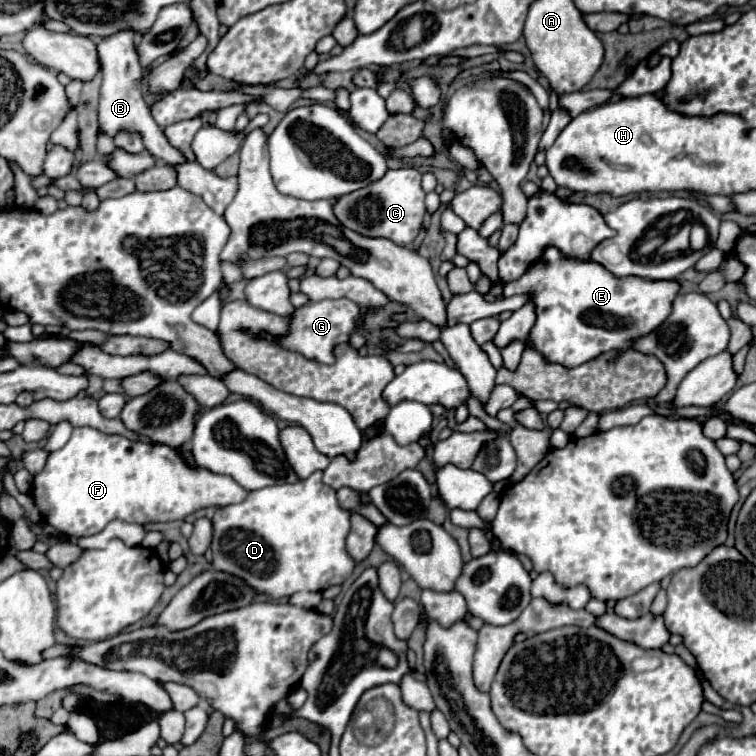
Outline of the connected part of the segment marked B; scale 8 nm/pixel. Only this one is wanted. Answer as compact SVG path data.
M125 29L123 33L113 33L111 37L103 37L103 41L97 45L97 51L101 61L101 71L103 71L103 85L99 95L99 129L111 137L121 129L139 131L143 135L145 147L157 159L169 165L187 163L187 157L179 153L179 149L171 147L171 143L167 141L161 127L155 123L155 119L151 117L151 111L145 105L143 87L139 83L143 77L143 67L139 65L139 59L135 53L135 31Z

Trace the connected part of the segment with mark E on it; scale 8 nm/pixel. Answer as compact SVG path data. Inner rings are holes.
M463 229L457 235L457 253L465 255L471 261L477 261L481 273L491 279L493 285L503 287L503 297L529 293L531 301L537 305L537 321L529 333L529 343L545 355L547 361L561 363L565 367L577 367L605 351L619 349L625 351L631 347L631 341L651 333L657 329L671 313L671 303L679 291L679 285L675 281L649 281L641 277L613 277L607 269L603 269L599 263L593 261L577 261L577 259L565 259L555 247L545 249L545 255L541 261L537 261L523 277L517 281L503 283L497 275L497 259L500 257L498 249L489 247L487 239L479 237L475 229Z

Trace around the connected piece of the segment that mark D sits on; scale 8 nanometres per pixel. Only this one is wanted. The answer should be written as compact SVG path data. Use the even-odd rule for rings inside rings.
M315 471L309 479L303 479L303 481L297 481L297 483L291 483L291 485L271 485L271 487L263 487L259 491L251 491L241 503L237 505L227 505L227 507L221 507L215 511L213 515L213 541L211 541L211 551L213 551L213 567L217 571L223 571L223 573L229 573L229 575L235 575L243 581L247 581L247 585L251 585L255 589L257 595L269 595L269 599L289 599L293 593L297 591L325 591L327 587L331 585L341 585L345 579L351 577L353 573L353 559L347 555L345 551L345 539L349 535L349 511L341 509L339 507L339 501L337 501L337 495L335 495L335 489L331 489L329 485L325 485L321 481L323 473L321 471Z

